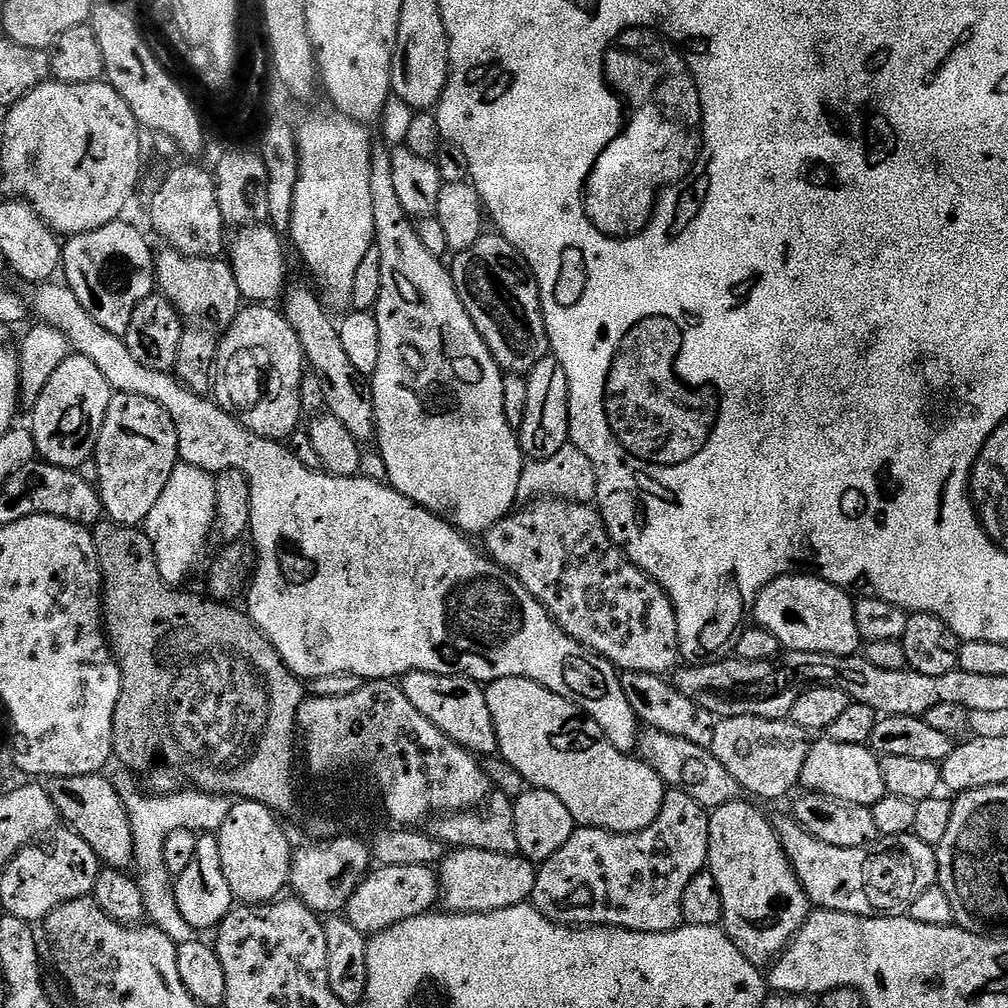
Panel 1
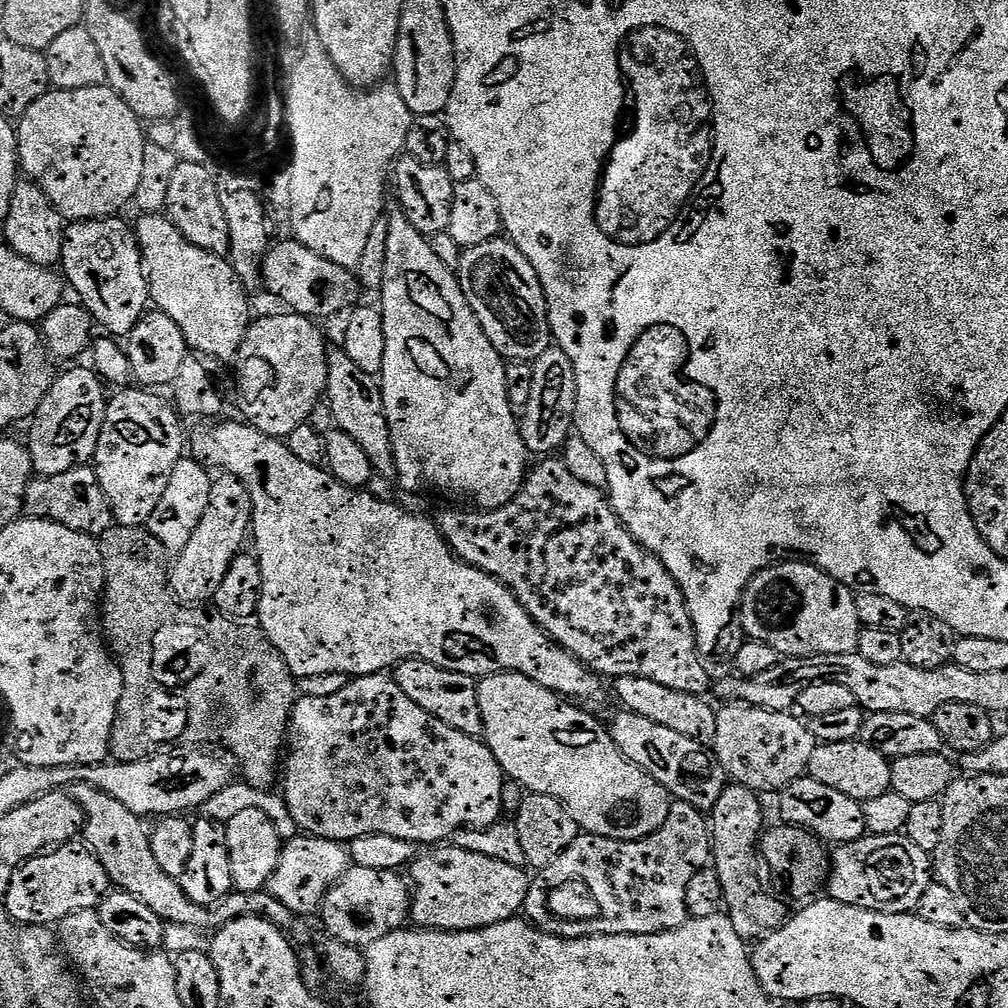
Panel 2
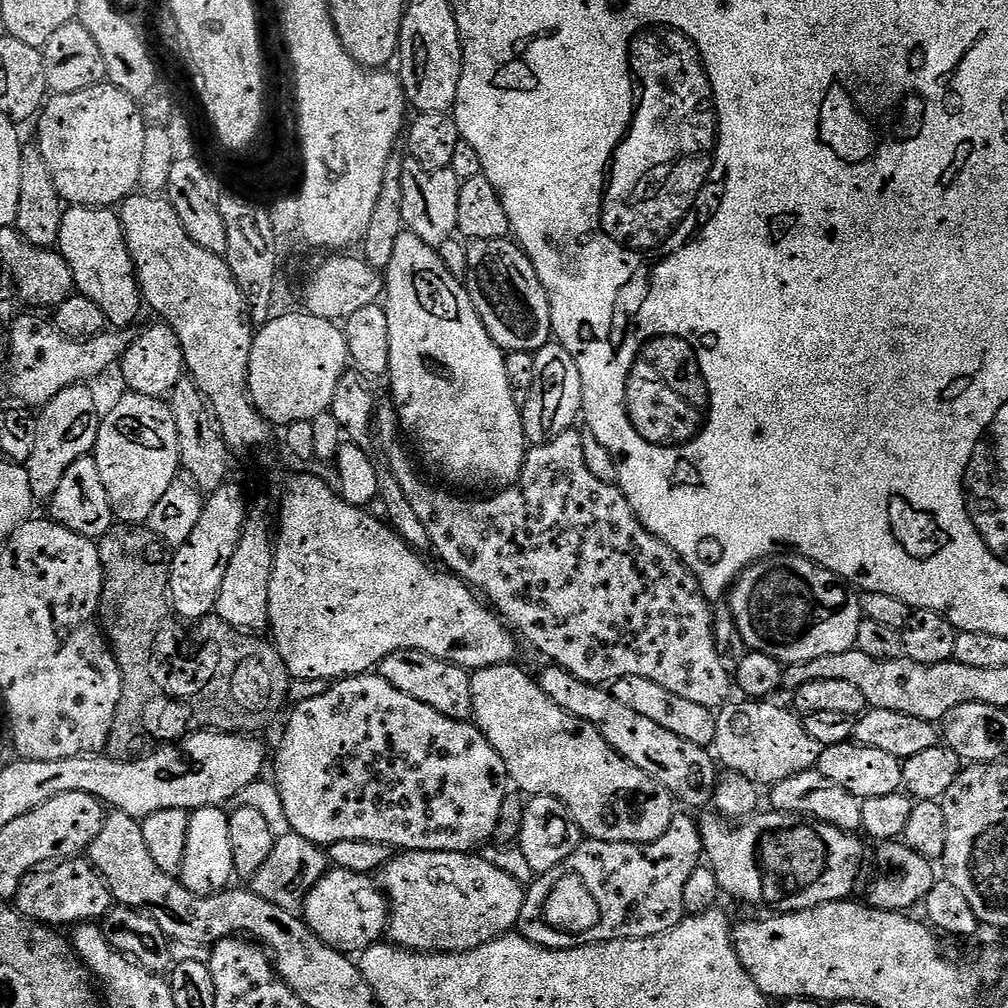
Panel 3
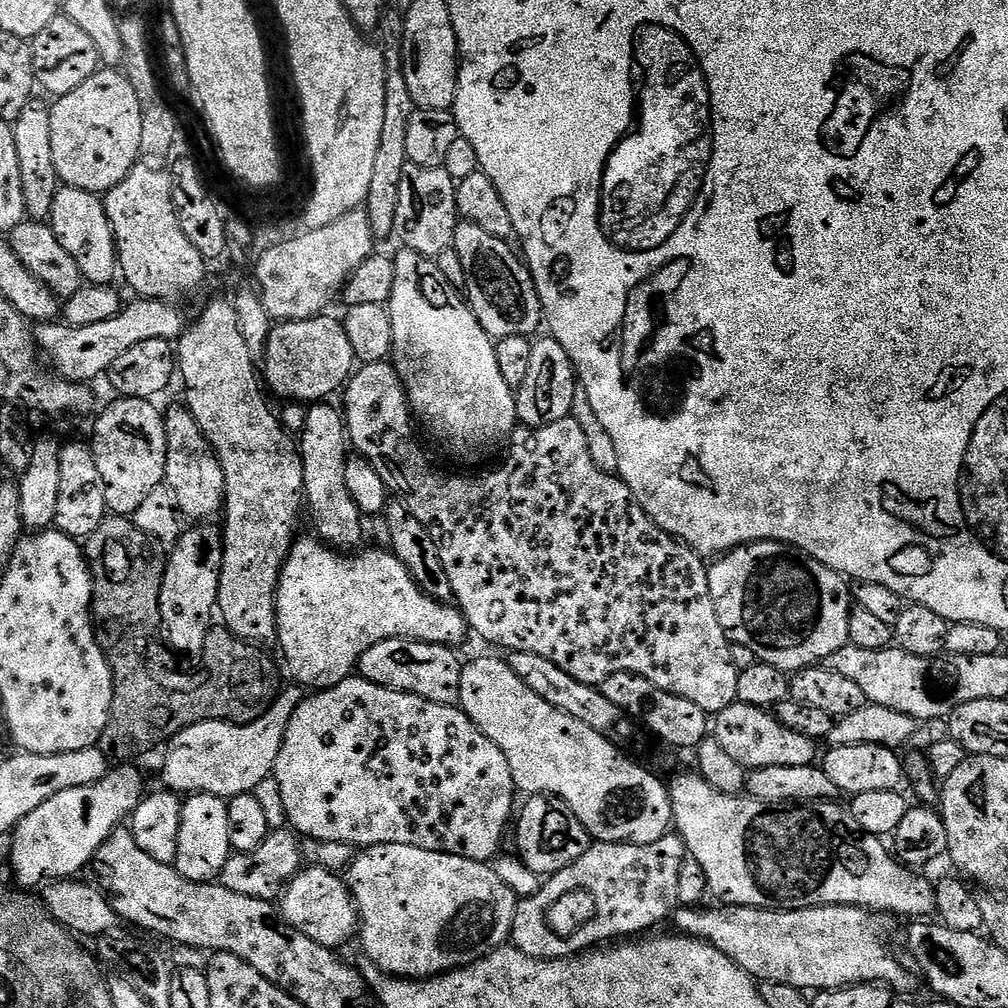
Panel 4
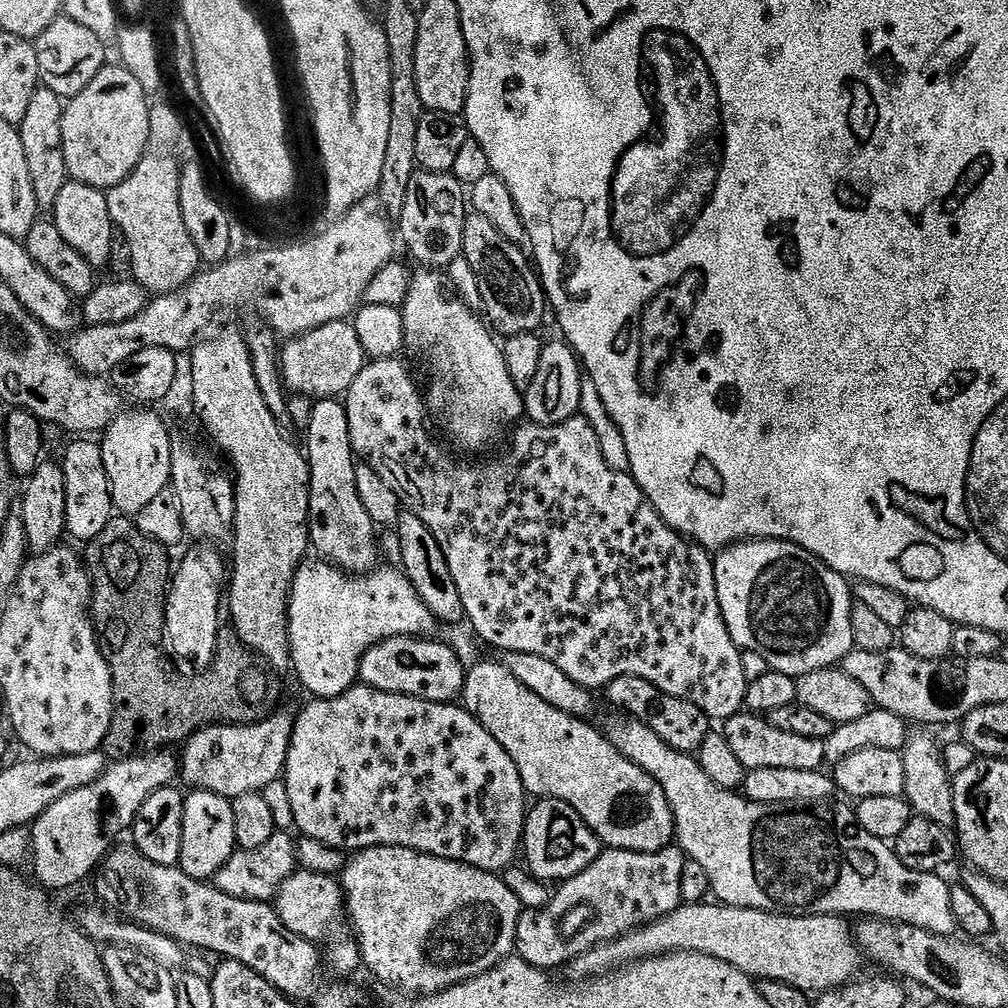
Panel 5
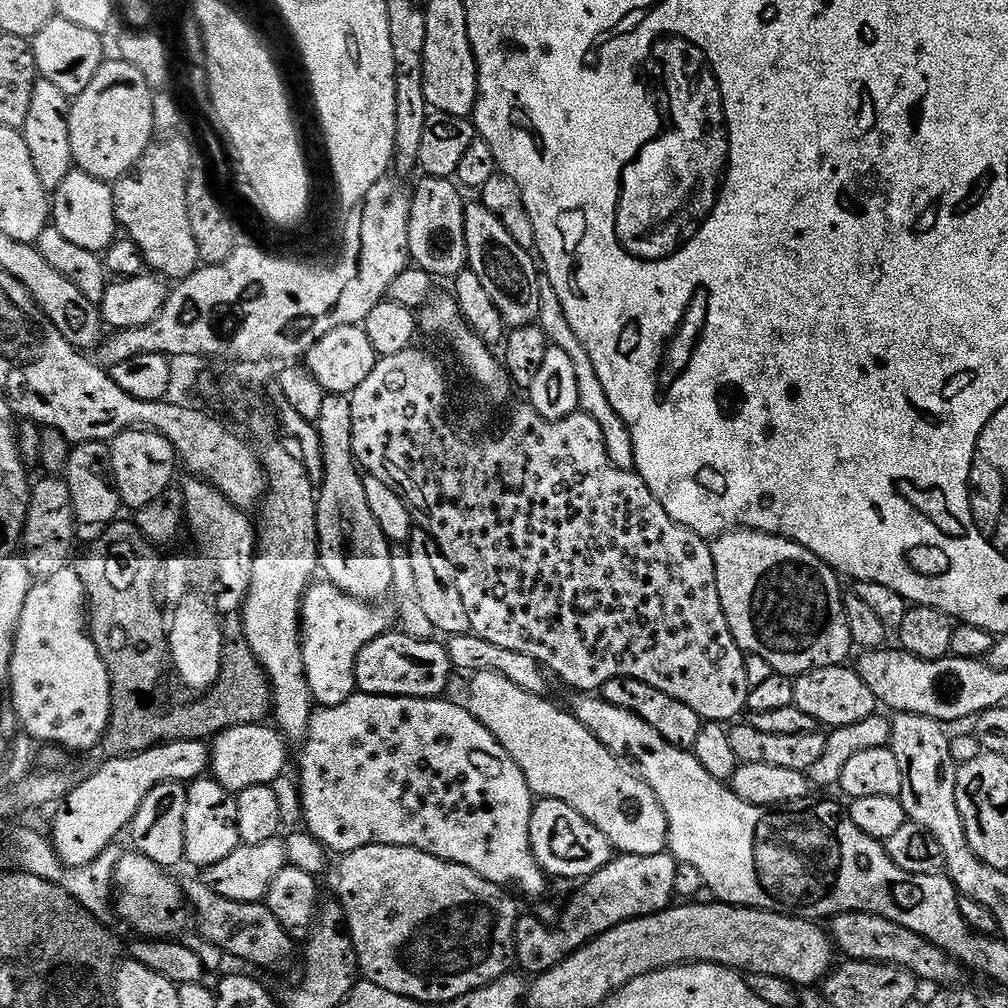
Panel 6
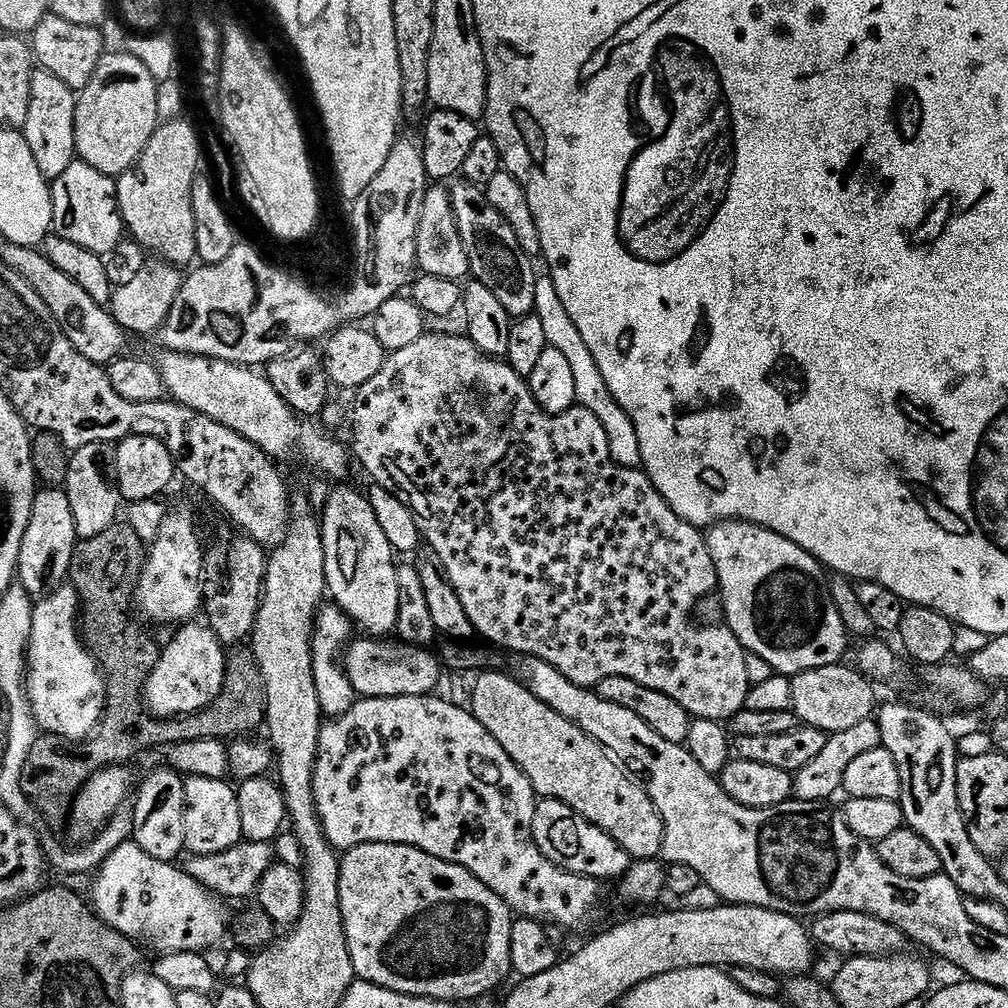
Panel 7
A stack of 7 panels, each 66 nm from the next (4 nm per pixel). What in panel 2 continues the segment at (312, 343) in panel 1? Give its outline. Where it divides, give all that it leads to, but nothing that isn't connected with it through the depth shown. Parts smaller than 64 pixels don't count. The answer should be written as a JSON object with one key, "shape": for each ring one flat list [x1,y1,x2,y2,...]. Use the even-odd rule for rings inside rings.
{"shape":[[342,350,329,351,326,356,326,375,324,378,324,396,328,408,332,411,332,420,339,431,350,434,362,450,366,450,366,458,370,458,375,475,380,479,393,481,396,477,396,463,392,454,392,439,388,434,388,423,383,414,383,404,378,395,378,384,369,373,366,373,348,357]]}

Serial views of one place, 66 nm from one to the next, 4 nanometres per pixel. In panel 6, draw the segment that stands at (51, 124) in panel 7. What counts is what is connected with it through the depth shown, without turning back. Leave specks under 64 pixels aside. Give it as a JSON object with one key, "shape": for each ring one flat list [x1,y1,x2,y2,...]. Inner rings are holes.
{"shape":[[37,79,22,135,30,150,30,162,34,162,34,170,38,170,38,182,42,182,45,192,49,194,55,193,56,188,62,186,62,182,74,171,68,125,69,107,69,97,64,96,58,86]]}

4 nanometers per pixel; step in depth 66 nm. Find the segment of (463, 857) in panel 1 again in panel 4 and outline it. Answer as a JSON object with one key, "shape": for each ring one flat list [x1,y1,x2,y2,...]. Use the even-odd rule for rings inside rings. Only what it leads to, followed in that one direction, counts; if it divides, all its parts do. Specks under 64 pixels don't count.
{"shape":[[379,844,363,849,347,868,346,883,356,905,358,940,364,943,367,959,389,977,419,982,466,968,505,947,512,935,518,899,492,867,483,860,418,850,418,846]]}

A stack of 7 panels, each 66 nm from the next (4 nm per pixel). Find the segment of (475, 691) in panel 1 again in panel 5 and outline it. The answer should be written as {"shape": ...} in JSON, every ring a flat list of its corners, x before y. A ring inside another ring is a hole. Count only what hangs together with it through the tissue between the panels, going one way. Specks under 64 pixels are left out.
{"shape":[[392,636,369,648,360,659,359,679,367,687,377,688,379,692,393,692,399,696,413,696,419,700,429,700,435,704,446,704,455,701,463,693,466,664,448,644,435,644,432,638,413,638,410,636]]}

